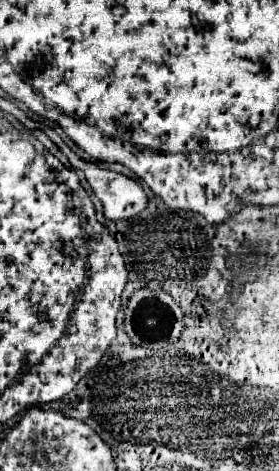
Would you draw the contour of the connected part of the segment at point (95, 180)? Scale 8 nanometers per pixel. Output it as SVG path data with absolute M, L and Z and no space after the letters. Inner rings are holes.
M40 123L40 127L42 127L42 129L46 131L46 135L64 151L64 155L68 157L68 161L72 163L72 167L74 167L74 169L80 169L80 171L86 175L90 187L94 189L96 197L98 197L98 199L102 201L102 205L104 205L104 215L106 215L106 219L130 219L130 217L134 217L134 215L138 215L140 211L146 209L148 197L146 197L146 193L144 193L144 189L142 189L142 185L140 185L138 181L134 181L134 179L130 179L130 177L126 177L126 175L122 175L122 173L102 169L102 167L98 167L96 163L92 163L92 161L80 159L80 157L60 139L60 135L56 133L54 127L50 127L50 125L46 125L46 123Z

